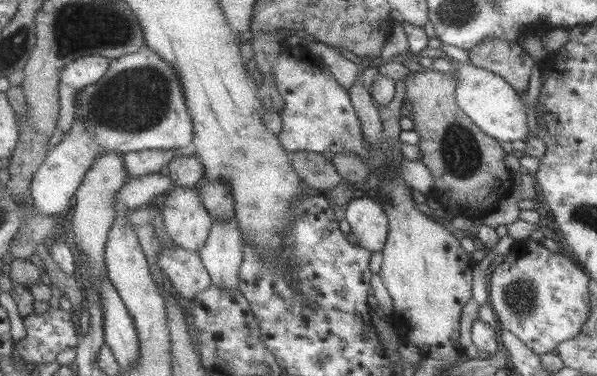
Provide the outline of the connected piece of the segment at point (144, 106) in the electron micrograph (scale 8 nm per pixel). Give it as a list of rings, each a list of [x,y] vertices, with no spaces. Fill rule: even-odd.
[[[145,45],[139,52],[133,54],[125,54],[118,58],[112,59],[110,62],[109,72],[99,80],[93,86],[87,86],[87,88],[81,89],[81,94],[77,96],[77,118],[74,122],[73,128],[64,136],[64,139],[57,144],[54,144],[45,162],[39,167],[39,170],[35,173],[32,180],[31,194],[34,200],[34,208],[39,210],[39,213],[43,217],[53,217],[55,215],[63,214],[69,207],[71,202],[75,201],[75,196],[78,193],[79,187],[86,180],[86,174],[91,170],[91,167],[98,160],[98,156],[110,150],[111,152],[139,152],[140,150],[178,150],[186,148],[195,138],[194,122],[191,118],[190,111],[186,105],[186,95],[183,91],[183,85],[181,85],[181,79],[179,75],[175,73],[175,69],[166,61],[160,54],[157,54],[154,50],[151,50]]]

